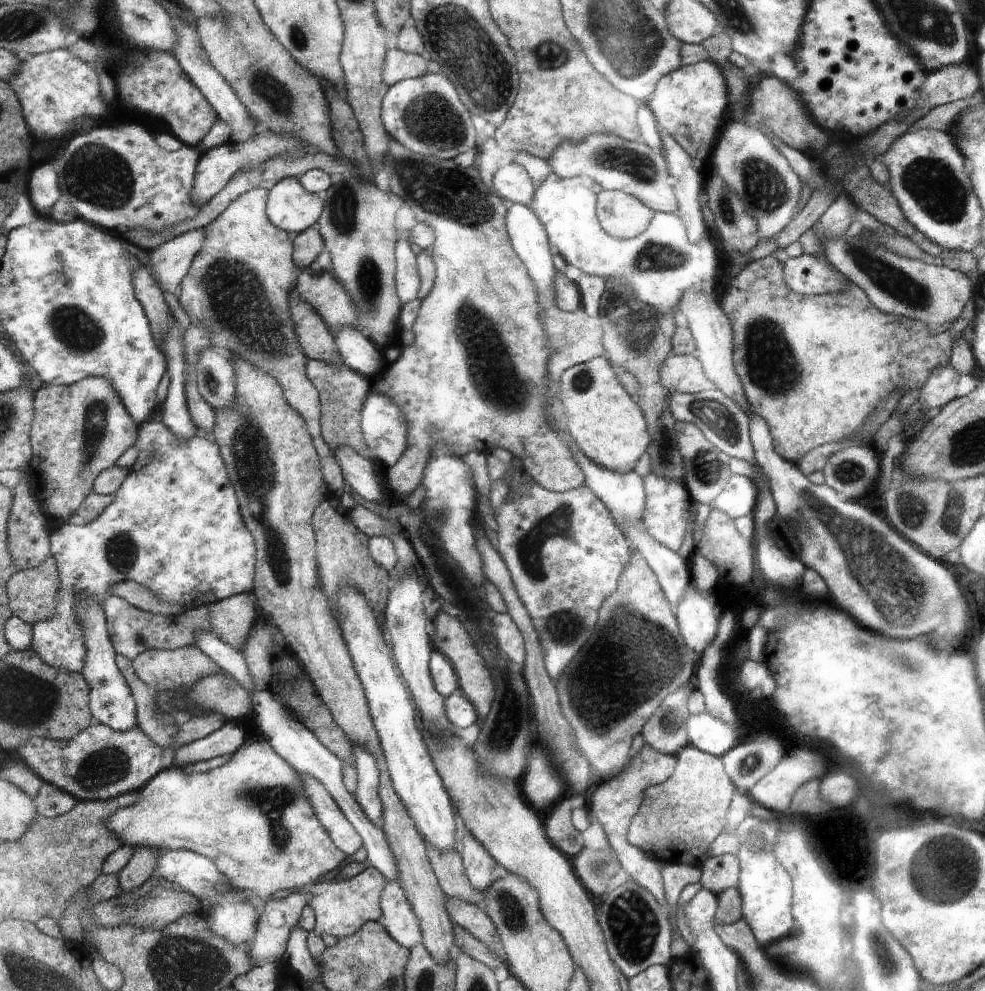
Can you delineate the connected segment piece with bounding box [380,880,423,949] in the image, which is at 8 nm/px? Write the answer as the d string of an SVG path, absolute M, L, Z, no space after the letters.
M386 880L386 883L387 881L392 882L390 888L386 888L386 920L380 920L380 924L386 924L386 928L390 928L390 936L407 949L423 944L418 918L410 908L408 898L404 896L398 883L394 884L394 880Z

